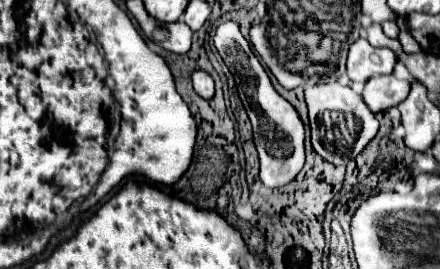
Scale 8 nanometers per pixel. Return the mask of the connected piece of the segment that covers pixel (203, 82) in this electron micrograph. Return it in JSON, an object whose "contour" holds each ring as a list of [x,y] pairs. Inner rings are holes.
{"contour":[[[196,70],[192,74],[192,82],[194,82],[194,90],[198,96],[202,96],[204,100],[210,100],[214,96],[214,80],[210,74],[202,72],[202,70]]]}

